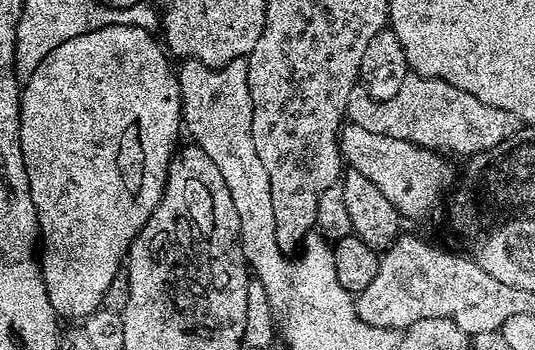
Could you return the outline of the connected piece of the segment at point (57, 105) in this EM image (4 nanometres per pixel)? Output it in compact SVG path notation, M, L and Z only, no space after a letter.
M104 25L102 29L77 35L77 39L69 39L69 43L61 43L61 47L53 47L53 51L49 51L49 55L41 59L41 67L37 67L37 71L33 71L33 75L22 86L19 98L19 142L23 148L23 162L29 179L33 207L37 211L45 291L49 295L49 303L53 303L53 311L60 318L82 319L102 306L105 291L109 288L109 283L113 283L113 275L117 275L124 268L132 239L139 234L141 227L145 227L149 215L153 215L163 197L167 168L177 149L175 140L178 139L179 133L181 137L183 105L179 101L179 79L176 70L173 65L171 69L170 63L167 62L168 54L164 46L156 41L139 25Z

